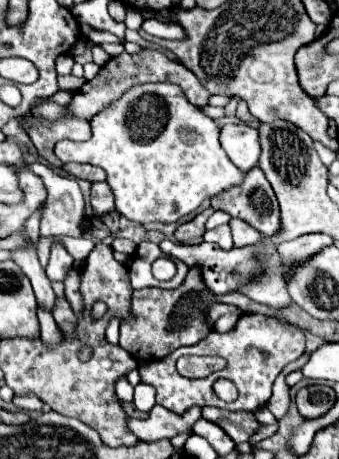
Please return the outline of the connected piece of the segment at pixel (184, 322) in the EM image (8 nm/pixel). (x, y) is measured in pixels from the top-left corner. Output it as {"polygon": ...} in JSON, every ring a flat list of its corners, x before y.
{"polygon":[[197,267,189,269,180,288,142,288,132,294,132,320,124,320,120,326,120,346,128,350,136,360,160,360,180,346,198,344,208,336,210,326,206,320,208,306,216,304,216,294,204,286]]}

